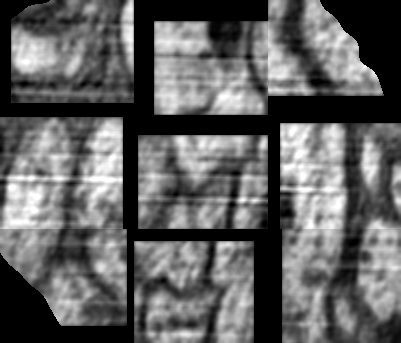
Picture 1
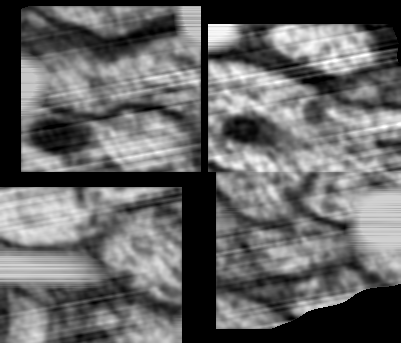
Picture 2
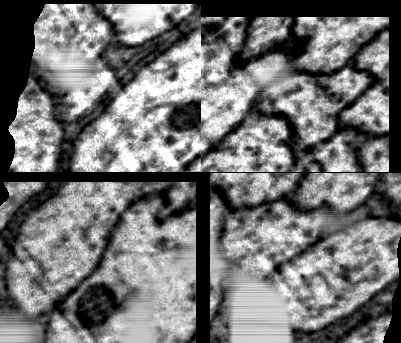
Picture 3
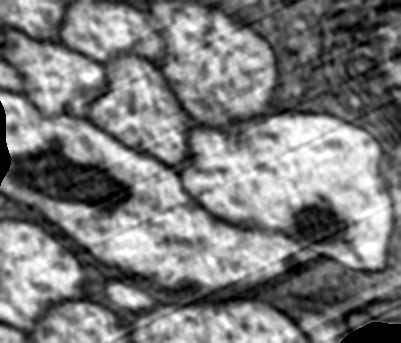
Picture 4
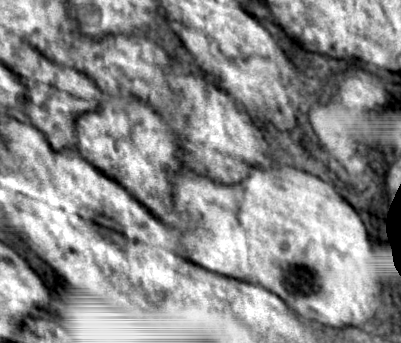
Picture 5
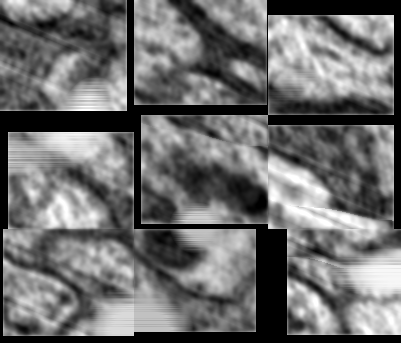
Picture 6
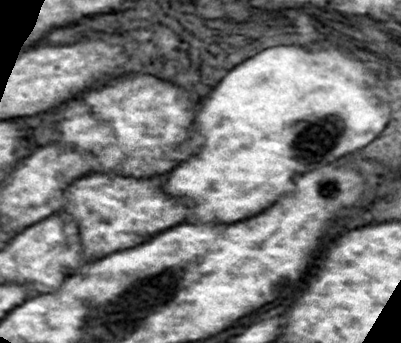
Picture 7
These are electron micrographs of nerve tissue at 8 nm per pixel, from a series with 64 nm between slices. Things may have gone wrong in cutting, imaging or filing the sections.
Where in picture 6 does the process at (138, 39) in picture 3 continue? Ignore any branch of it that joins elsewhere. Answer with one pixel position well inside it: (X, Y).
(158, 40)

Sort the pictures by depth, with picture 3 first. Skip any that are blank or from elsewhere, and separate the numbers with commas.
3, 5, 1, 2, 6, 7, 4

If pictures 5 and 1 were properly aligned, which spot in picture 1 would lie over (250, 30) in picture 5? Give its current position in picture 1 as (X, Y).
(14, 186)

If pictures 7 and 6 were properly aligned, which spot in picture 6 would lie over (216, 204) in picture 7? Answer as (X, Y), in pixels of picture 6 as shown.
(353, 310)

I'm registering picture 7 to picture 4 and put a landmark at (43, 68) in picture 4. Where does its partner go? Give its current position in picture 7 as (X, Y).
(19, 265)

